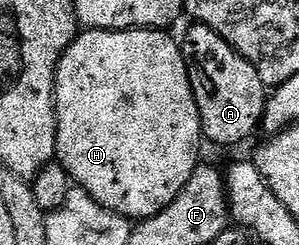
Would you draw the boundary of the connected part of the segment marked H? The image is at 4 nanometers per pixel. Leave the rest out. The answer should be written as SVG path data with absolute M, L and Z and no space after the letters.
M86 29L71 43L69 49L58 62L58 72L54 78L54 112L58 118L57 162L69 173L71 180L81 190L87 191L104 209L114 211L131 221L153 219L155 215L165 211L172 201L188 185L192 173L200 165L198 146L204 143L202 134L202 118L196 105L194 90L190 84L190 74L186 63L182 60L182 49L177 38L162 29L135 29L132 31L95 31Z

